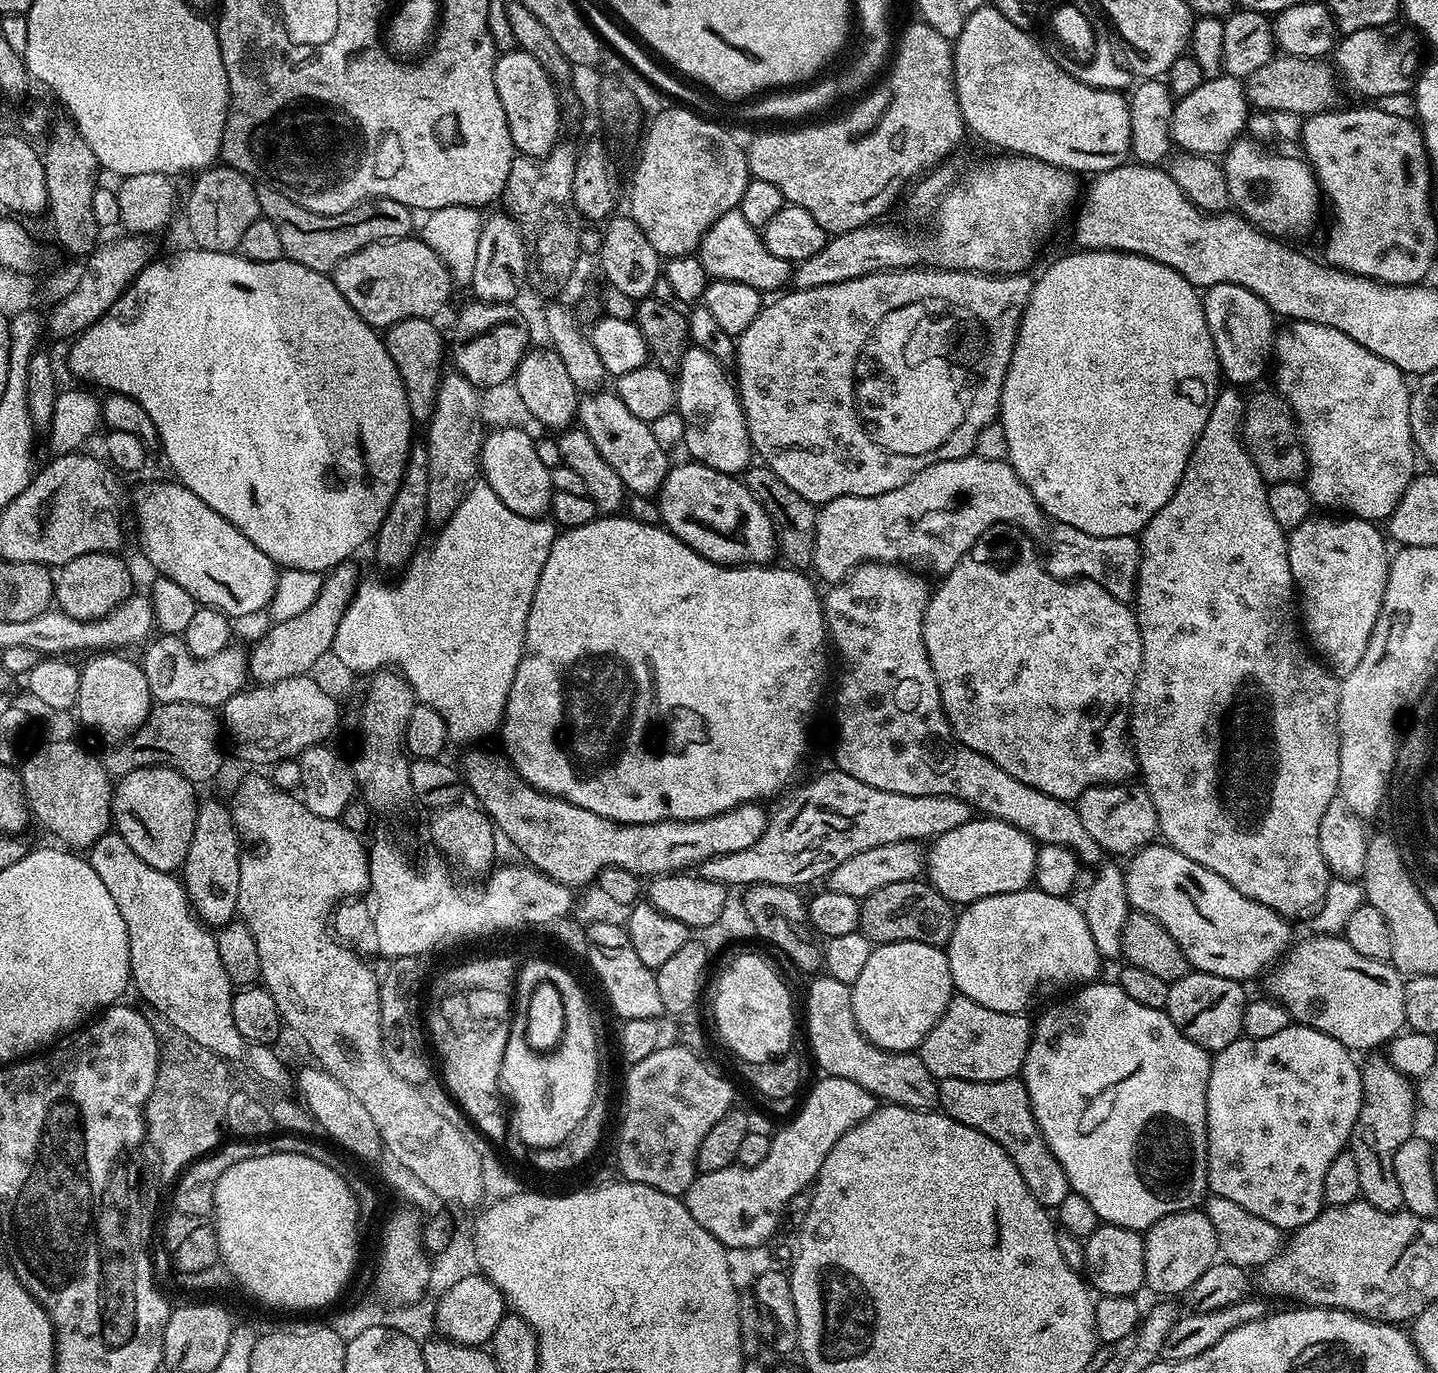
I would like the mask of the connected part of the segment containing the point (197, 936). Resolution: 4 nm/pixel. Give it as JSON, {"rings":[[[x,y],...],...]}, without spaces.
{"rings":[[[109,830],[99,836],[92,847],[87,849],[86,859],[89,866],[102,878],[106,890],[110,890],[110,898],[118,906],[122,914],[122,922],[128,927],[128,953],[130,954],[131,983],[136,984],[140,996],[156,1012],[161,1012],[163,1019],[177,1028],[186,1038],[198,1042],[198,1046],[206,1046],[214,1054],[225,1060],[235,1062],[251,1072],[257,1080],[265,1085],[273,1086],[284,1076],[284,1064],[276,1057],[273,1047],[266,1044],[252,1044],[242,1034],[238,1034],[238,1026],[234,1026],[232,998],[234,985],[232,979],[222,970],[222,958],[218,958],[218,942],[205,924],[196,914],[192,901],[188,899],[188,891],[184,888],[183,879],[171,872],[154,870],[126,846],[119,832]]]}

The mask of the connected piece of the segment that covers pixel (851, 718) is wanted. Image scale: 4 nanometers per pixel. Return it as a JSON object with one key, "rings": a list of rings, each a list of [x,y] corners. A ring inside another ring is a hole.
{"rings":[[[875,562],[871,564],[861,564],[852,573],[847,582],[839,586],[829,587],[823,597],[824,618],[828,622],[828,634],[831,643],[834,645],[834,652],[840,655],[840,664],[844,669],[840,672],[840,689],[836,692],[836,764],[839,771],[850,774],[850,778],[858,778],[858,782],[864,782],[866,786],[874,786],[878,790],[893,792],[894,794],[908,794],[910,796],[949,796],[958,798],[971,804],[973,809],[980,808],[985,817],[1004,820],[1008,824],[1013,824],[1015,828],[1021,828],[1027,832],[1033,840],[1040,844],[1064,844],[1072,849],[1085,865],[1096,864],[1102,859],[1102,853],[1098,842],[1086,834],[1086,826],[1082,826],[1082,818],[1077,814],[1075,807],[1071,803],[1063,800],[1056,800],[1052,796],[1042,794],[1037,788],[1026,786],[1018,782],[1010,774],[1006,774],[994,762],[990,762],[985,756],[979,756],[976,752],[971,752],[969,748],[959,743],[952,734],[952,728],[948,724],[948,716],[944,713],[944,707],[940,704],[940,691],[938,682],[934,678],[934,670],[930,666],[930,658],[926,654],[926,646],[922,638],[922,622],[924,621],[924,607],[928,605],[926,592],[920,589],[920,584],[912,576],[900,576],[901,569],[896,566],[881,566]]]}

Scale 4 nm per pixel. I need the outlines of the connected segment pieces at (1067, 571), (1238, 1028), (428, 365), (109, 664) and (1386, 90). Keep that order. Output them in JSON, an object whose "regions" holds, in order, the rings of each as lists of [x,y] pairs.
{"regions":[[[[1053,523],[1052,537],[1048,540],[1048,564],[1046,571],[1057,580],[1071,581],[1083,578],[1099,584],[1116,600],[1133,599],[1140,575],[1140,541],[1136,536],[1091,536],[1074,530],[1074,526]]],[[[1190,970],[1180,980],[1169,983],[1166,1011],[1183,1036],[1209,1052],[1217,1052],[1239,1039],[1243,1031],[1241,1020],[1248,1001],[1243,988],[1241,981]]],[[[410,318],[397,324],[391,324],[383,333],[382,339],[390,358],[394,358],[394,366],[398,366],[398,374],[404,380],[406,402],[410,406],[413,421],[427,422],[432,418],[432,405],[436,402],[436,387],[440,384],[442,367],[440,368],[440,332],[432,325],[431,319]]],[[[92,654],[80,668],[75,711],[80,712],[80,720],[86,727],[104,736],[116,736],[112,738],[126,737],[141,728],[154,707],[143,667],[124,656],[127,655]]],[[[1382,27],[1349,32],[1343,37],[1344,41],[1341,39],[1334,48],[1334,68],[1343,87],[1345,84],[1350,91],[1357,92],[1360,96],[1369,96],[1372,99],[1369,101],[1372,102],[1380,102],[1383,96],[1411,93],[1422,68],[1420,48],[1416,45],[1417,37],[1411,31],[1388,31],[1392,30]]]]}

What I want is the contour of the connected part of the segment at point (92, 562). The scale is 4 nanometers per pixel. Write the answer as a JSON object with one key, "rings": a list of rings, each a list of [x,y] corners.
{"rings":[[[108,554],[83,556],[71,560],[59,569],[54,580],[54,600],[59,611],[70,614],[70,618],[79,620],[97,620],[110,610],[114,610],[126,597],[133,595],[132,576],[122,561]]]}

